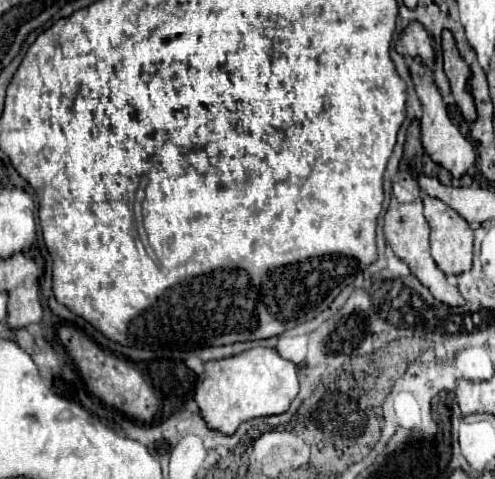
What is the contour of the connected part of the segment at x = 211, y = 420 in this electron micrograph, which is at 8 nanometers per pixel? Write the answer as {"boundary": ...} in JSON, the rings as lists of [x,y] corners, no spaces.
{"boundary":[[[251,347],[233,357],[207,361],[195,387],[195,401],[211,429],[215,427],[225,435],[233,435],[243,421],[287,411],[299,393],[299,371],[303,367],[305,361],[293,363],[271,347]]]}

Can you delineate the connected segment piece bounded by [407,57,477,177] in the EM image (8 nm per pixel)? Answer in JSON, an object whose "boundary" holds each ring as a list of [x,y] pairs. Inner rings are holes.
{"boundary":[[[413,57],[407,61],[409,65],[409,71],[411,71],[411,77],[413,77],[413,83],[415,83],[415,91],[421,99],[421,105],[423,105],[423,117],[421,117],[421,139],[423,139],[423,147],[425,147],[425,153],[439,165],[443,165],[447,171],[451,171],[453,177],[461,177],[465,175],[477,161],[477,153],[475,153],[475,145],[451,123],[449,115],[447,115],[447,107],[443,103],[443,97],[435,85],[435,79],[433,79],[433,71],[429,71],[419,57]]]}

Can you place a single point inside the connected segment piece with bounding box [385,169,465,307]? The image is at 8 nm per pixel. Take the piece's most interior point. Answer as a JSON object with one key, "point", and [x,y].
{"point":[406,230]}

